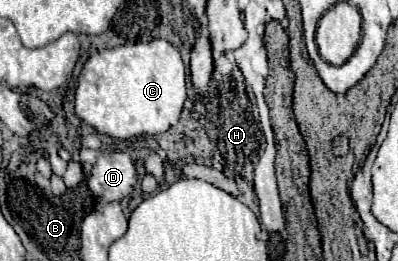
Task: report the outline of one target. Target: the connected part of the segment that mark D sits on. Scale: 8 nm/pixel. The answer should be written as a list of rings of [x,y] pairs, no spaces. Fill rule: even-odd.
[[[124,151],[102,153],[92,167],[88,189],[98,203],[112,203],[132,195],[136,185],[134,159]]]

